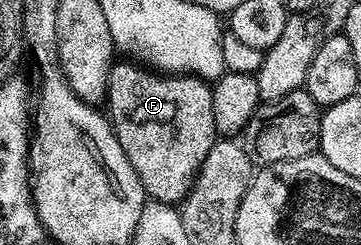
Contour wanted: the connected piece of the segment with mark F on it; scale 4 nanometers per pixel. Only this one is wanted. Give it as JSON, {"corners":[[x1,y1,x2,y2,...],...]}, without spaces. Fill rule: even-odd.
{"corners":[[112,63,107,74,105,108,109,113,111,127,115,129,117,142,121,142,121,150,125,150,125,158,129,158,133,170,137,170,137,178,141,178,144,193,152,201,175,206,188,193,196,172,210,148,216,144,217,133,213,118,212,85,190,74,163,75,167,76,158,76,157,73,150,72,147,68,138,68,135,64]]}

